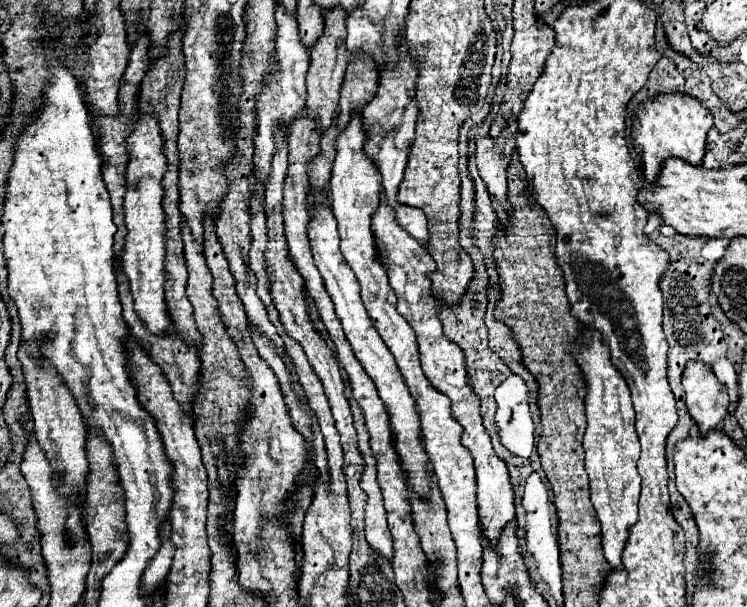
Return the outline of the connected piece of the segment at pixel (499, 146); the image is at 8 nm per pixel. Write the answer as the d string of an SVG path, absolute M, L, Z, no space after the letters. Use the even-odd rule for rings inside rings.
M509 120L497 138L491 138L489 134L475 136L475 160L477 160L479 174L483 182L487 184L489 194L495 196L499 206L507 212L511 208L507 202L505 172L507 172L509 158L515 148L515 134L517 134L517 122Z

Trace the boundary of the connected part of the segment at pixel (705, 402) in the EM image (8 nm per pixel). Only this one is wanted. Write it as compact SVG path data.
M691 360L683 372L683 388L691 418L699 424L701 434L717 428L727 416L727 386L717 380L711 366Z

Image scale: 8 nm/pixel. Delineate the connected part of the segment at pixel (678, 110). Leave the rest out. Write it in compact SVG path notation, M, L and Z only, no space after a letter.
M671 92L657 94L655 98L643 102L633 116L633 134L635 134L633 140L635 146L641 150L643 174L647 182L655 182L663 160L671 156L701 166L701 158L705 154L705 140L711 126L713 126L711 112L693 96Z

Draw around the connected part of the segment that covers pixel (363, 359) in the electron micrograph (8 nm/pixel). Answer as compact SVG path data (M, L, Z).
M309 188L307 192L307 208L309 208L309 224L307 224L307 236L311 242L311 252L315 258L315 266L319 268L325 288L335 304L335 314L341 320L343 332L347 342L351 344L353 354L359 358L361 366L365 368L367 376L377 384L377 392L381 394L387 414L389 414L389 424L391 424L391 432L393 432L393 446L397 452L397 458L407 474L407 482L411 488L415 488L415 492L421 498L429 498L431 494L431 482L429 482L429 458L427 452L423 448L423 440L421 440L421 422L419 422L419 414L417 414L417 406L415 400L411 398L403 376L395 364L393 354L389 352L389 348L385 346L385 342L381 340L381 336L377 334L363 302L359 296L359 282L355 278L355 274L349 270L349 266L345 266L341 252L339 252L339 234L337 234L337 222L333 218L331 206L329 206L329 198L327 192L313 192L313 188Z

